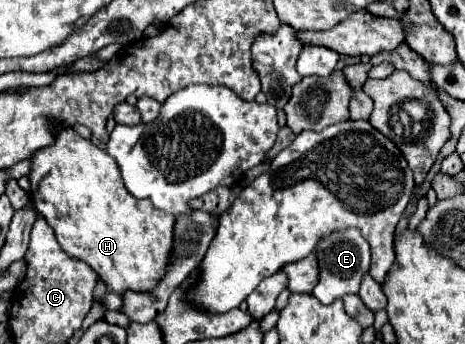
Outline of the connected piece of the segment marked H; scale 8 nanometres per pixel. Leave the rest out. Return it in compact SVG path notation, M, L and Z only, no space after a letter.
M63 127L57 131L53 145L31 157L31 171L27 177L31 183L33 207L53 227L63 251L85 261L113 293L123 295L125 291L149 291L159 283L165 273L167 253L173 243L175 215L157 211L149 199L133 199L133 195L129 195L121 183L121 171L117 171L117 163L105 149L77 135L73 127Z

